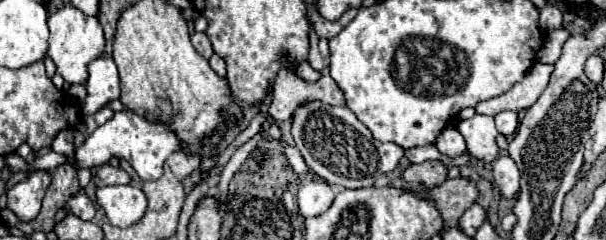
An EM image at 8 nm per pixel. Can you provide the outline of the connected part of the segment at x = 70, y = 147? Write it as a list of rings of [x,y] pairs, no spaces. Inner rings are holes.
[[[63,130],[63,134],[57,134],[55,142],[51,144],[51,150],[57,154],[63,154],[67,158],[75,156],[75,144],[73,144],[73,130]]]

